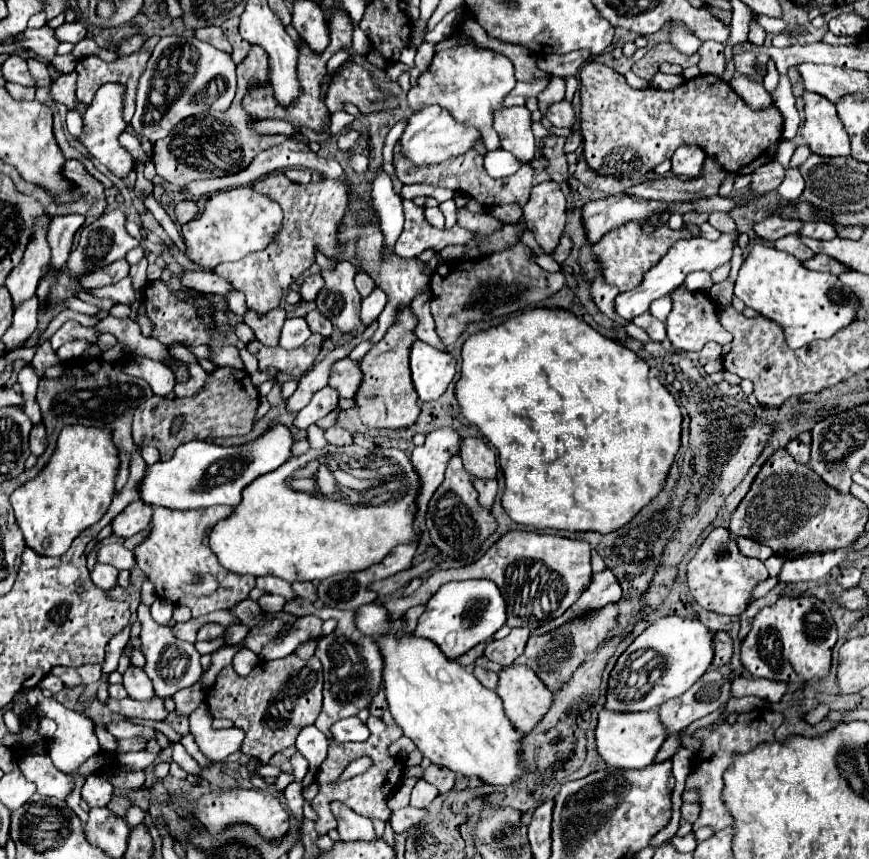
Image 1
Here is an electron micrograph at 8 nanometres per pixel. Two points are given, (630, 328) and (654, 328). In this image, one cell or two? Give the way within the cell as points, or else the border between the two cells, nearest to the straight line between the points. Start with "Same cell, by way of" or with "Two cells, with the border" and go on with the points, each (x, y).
Two cells, with the border (632, 320), (637, 327), (640, 327), (649, 335), (651, 341)

